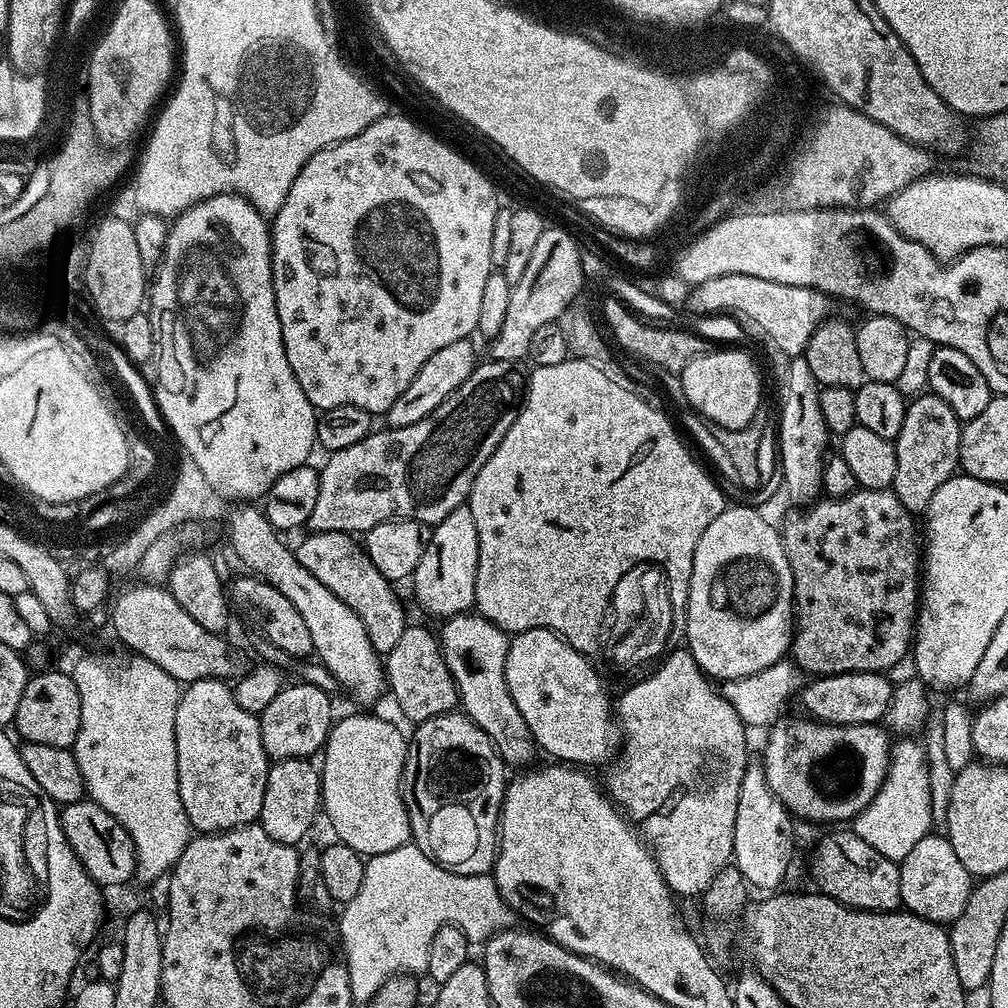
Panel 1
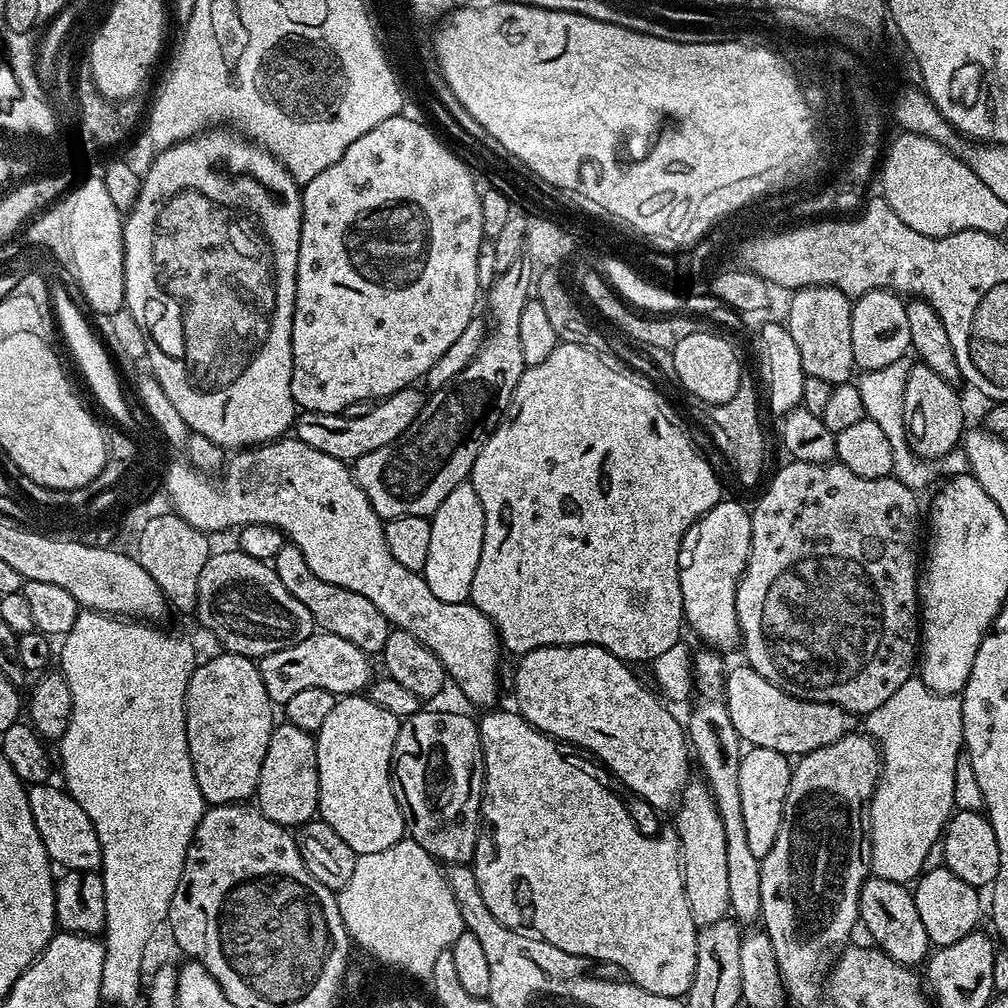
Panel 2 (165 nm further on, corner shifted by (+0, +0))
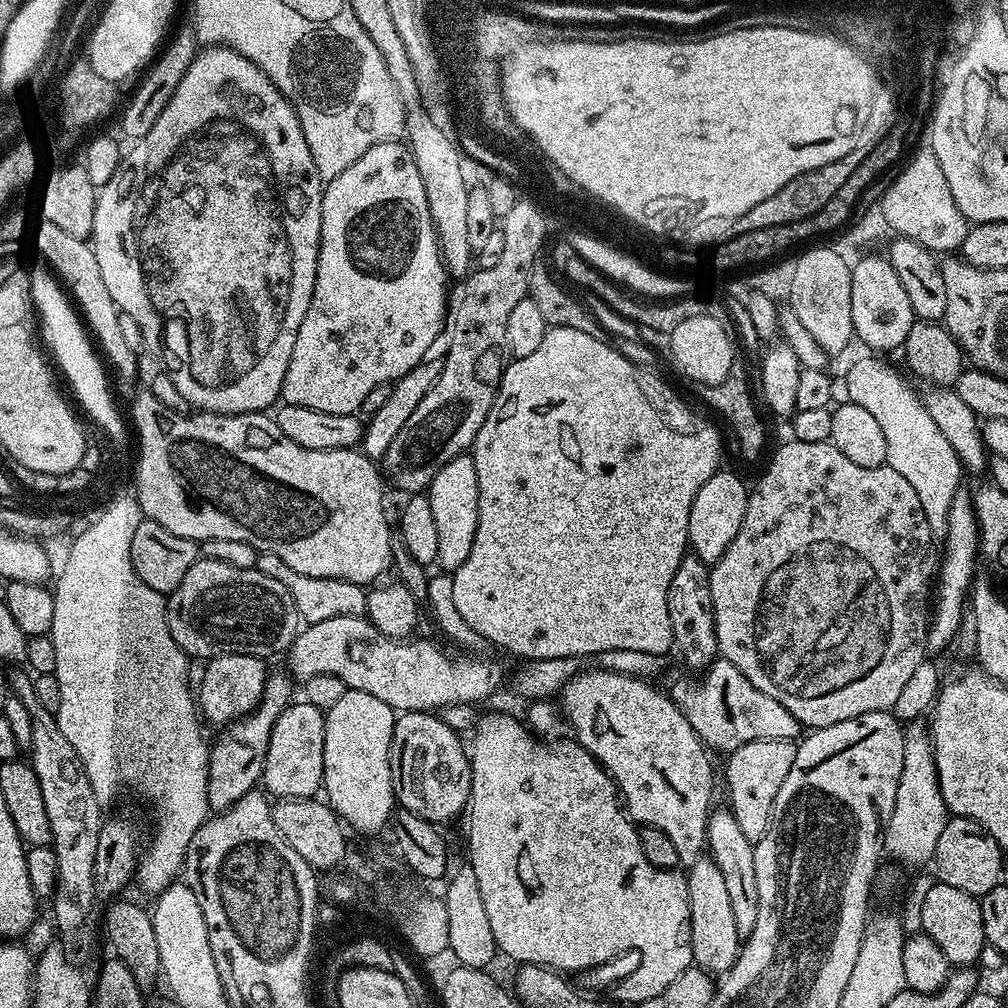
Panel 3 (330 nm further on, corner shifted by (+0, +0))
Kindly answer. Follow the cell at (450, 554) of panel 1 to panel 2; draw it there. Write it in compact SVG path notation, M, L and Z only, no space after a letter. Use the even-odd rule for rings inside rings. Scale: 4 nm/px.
M459 484L446 494L438 506L430 526L430 558L426 569L426 579L430 590L437 598L446 602L464 602L469 599L474 582L474 570L478 558L482 558L482 538L484 537L484 511L471 486Z

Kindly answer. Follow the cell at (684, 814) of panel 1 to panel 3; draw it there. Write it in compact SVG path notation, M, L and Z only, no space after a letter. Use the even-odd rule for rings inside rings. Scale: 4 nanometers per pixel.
M704 854L690 865L686 875L693 961L709 974L728 972L742 951L742 938L734 926L734 914L730 907L726 882L722 879L722 870L718 870L711 856Z

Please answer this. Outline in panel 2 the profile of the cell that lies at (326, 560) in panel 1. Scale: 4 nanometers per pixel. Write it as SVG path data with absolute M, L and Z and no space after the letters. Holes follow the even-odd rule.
M286 542L282 550L278 550L274 567L278 578L282 578L282 586L286 586L286 590L290 590L290 594L294 594L294 598L298 598L298 602L302 602L306 610L310 610L313 625L319 631L338 634L338 638L346 638L346 642L354 642L354 646L358 646L358 650L363 652L383 653L390 625L382 610L374 606L374 602L362 598L362 594L354 594L345 588L330 586L330 582L322 582L322 578L315 576L310 566L306 566L306 558L302 558L298 546L294 546L291 542Z

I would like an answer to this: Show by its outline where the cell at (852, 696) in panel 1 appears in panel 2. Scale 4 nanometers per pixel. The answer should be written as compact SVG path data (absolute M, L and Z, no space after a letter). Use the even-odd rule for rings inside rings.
M747 666L736 668L733 672L731 669L727 673L724 701L730 722L734 722L734 730L738 730L745 745L778 750L789 758L799 758L814 750L822 750L822 746L838 742L838 738L848 735L858 724L857 717L842 706L792 696L786 690L774 686L774 682L766 682L762 674Z

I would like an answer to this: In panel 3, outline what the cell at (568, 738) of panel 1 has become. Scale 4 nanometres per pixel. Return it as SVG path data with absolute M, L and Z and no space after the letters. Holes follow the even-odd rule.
M599 666L593 668L593 672L577 672L564 683L558 693L559 711L576 731L576 743L582 745L612 777L626 805L627 815L637 825L645 824L661 832L668 839L669 846L676 851L677 858L684 866L690 866L700 859L708 839L708 818L713 807L709 749L665 691L658 692L650 685L653 683L639 676L624 676L621 672L611 672Z

